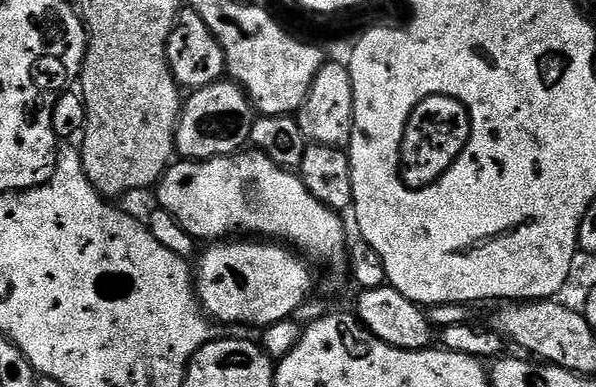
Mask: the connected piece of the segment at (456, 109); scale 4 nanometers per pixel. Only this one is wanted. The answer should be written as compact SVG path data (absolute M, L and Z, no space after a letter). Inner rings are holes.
M444 94L434 97L433 105L435 105L435 138L432 141L423 141L422 112L415 112L403 126L403 134L399 141L401 167L398 168L398 178L409 191L421 191L429 183L435 182L452 165L454 159L462 154L467 144L470 144L471 120L465 103L462 103L461 99L455 99L452 94ZM423 153L435 153L439 161L431 162Z

